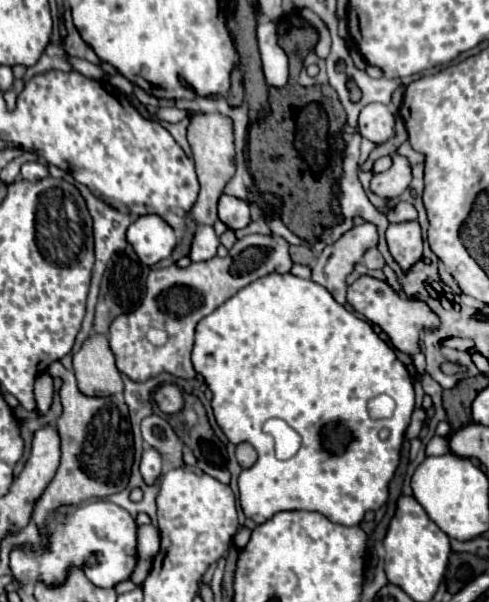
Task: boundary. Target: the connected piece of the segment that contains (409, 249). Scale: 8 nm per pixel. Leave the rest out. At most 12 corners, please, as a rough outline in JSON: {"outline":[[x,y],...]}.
{"outline":[[418,222],[390,224],[386,242],[404,272],[422,260]]}

